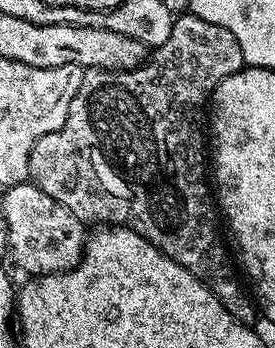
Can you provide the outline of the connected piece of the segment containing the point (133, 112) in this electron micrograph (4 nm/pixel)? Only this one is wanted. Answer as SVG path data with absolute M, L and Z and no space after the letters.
M196 16L186 19L176 19L174 21L170 38L158 49L157 55L163 59L159 64L159 69L143 68L144 66L135 66L130 70L88 67L84 71L81 78L81 86L77 90L77 94L73 94L73 102L69 102L69 114L65 118L65 126L61 126L59 132L45 134L45 138L41 138L33 146L31 157L29 158L29 170L31 171L29 180L30 183L35 184L36 187L44 191L49 198L55 200L58 204L70 205L71 196L76 196L79 200L91 199L93 203L99 204L100 210L107 212L108 218L111 219L108 221L132 228L134 232L141 234L144 241L150 244L152 249L164 252L168 260L172 260L178 267L191 272L192 276L195 276L199 283L207 288L207 291L213 293L222 302L225 310L229 310L229 314L233 314L233 318L237 322L251 326L254 325L257 319L257 308L250 295L248 295L249 297L239 296L239 280L235 277L236 265L233 263L232 253L231 256L227 253L227 248L223 245L222 238L219 237L221 220L217 215L216 205L213 203L213 188L209 183L209 156L208 153L207 156L203 153L203 128L205 132L203 107L206 104L208 107L215 87L226 76L232 76L243 71L245 67L243 55L241 54L241 46L237 42L237 38L233 38L233 34L229 34L229 30L225 30L221 26L213 26L213 22L205 22Z

